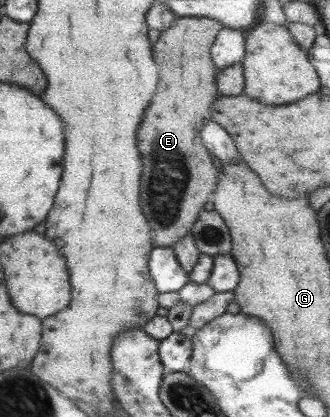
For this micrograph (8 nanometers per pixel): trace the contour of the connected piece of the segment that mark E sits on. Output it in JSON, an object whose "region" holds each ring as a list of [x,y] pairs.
{"region":[[[175,17],[171,27],[159,32],[152,46],[152,58],[157,66],[157,89],[137,127],[137,149],[143,165],[139,181],[139,205],[151,228],[151,243],[154,247],[172,247],[187,234],[203,210],[202,204],[211,198],[216,187],[218,172],[202,144],[199,129],[211,119],[211,104],[219,96],[215,84],[216,67],[210,57],[210,48],[221,28],[221,23],[209,17]]]}

